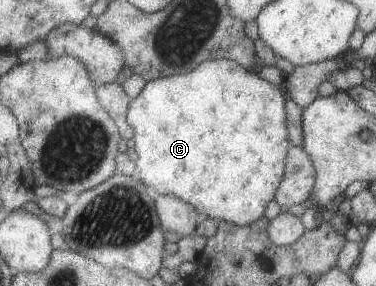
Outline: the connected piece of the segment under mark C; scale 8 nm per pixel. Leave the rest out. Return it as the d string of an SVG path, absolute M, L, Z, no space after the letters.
M230 59L207 60L188 74L162 77L150 81L147 83L144 92L138 98L135 98L129 112L130 122L137 130L135 140L139 159L136 162L136 168L142 170L142 180L152 188L154 193L178 195L181 199L191 202L202 217L212 217L219 221L224 219L243 227L260 221L262 217L266 216L268 206L274 200L277 200L278 191L285 181L287 166L289 165L289 152L293 148L293 139L289 127L289 100L286 93L280 88L280 85L273 84L262 78L259 72L248 70L248 68L242 66L242 63Z

